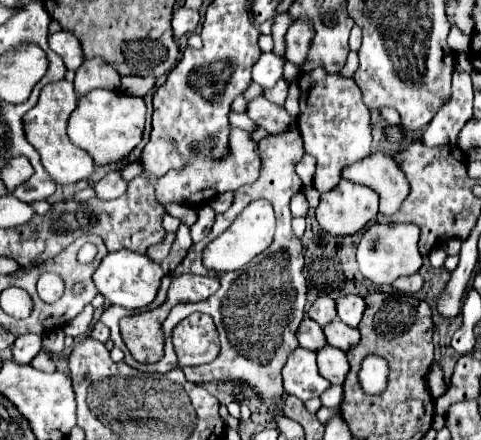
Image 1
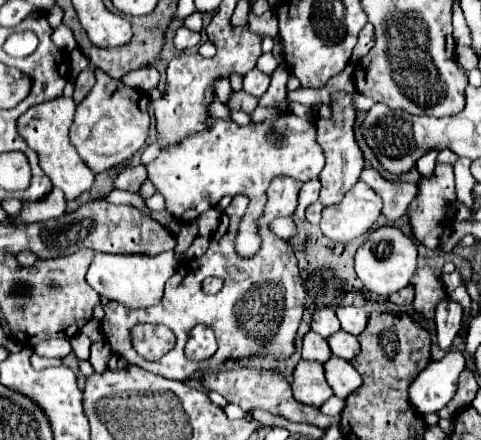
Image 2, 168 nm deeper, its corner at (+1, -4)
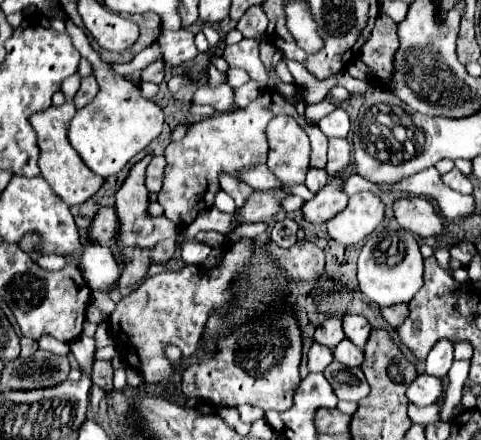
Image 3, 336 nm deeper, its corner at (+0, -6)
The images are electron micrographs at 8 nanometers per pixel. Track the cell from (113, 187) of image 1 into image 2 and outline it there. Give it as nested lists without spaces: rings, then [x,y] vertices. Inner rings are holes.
[[[140,164],[140,166],[134,166],[134,168],[126,168],[114,182],[116,182],[116,188],[130,190],[130,192],[138,192],[140,186],[146,180],[148,180],[146,168]]]

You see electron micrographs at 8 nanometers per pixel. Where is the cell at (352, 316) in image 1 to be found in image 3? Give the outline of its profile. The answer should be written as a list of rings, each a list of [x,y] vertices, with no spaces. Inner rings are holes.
[[[347,314],[347,316],[343,318],[343,330],[345,330],[345,336],[347,336],[353,344],[357,344],[359,348],[363,348],[365,342],[367,342],[367,336],[369,336],[369,332],[371,332],[371,326],[369,326],[369,322],[367,322],[363,316]]]

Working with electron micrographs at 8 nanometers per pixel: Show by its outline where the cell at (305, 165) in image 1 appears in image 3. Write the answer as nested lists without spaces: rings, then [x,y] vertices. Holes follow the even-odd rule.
[[[271,92],[271,104],[263,106],[259,98],[249,104],[247,108],[237,108],[231,112],[223,112],[211,118],[203,118],[195,124],[191,124],[187,136],[181,142],[171,142],[163,156],[167,160],[165,172],[163,172],[163,188],[159,192],[159,204],[165,210],[165,216],[171,222],[177,222],[178,226],[191,224],[201,210],[213,206],[214,198],[221,186],[219,186],[219,174],[225,172],[229,176],[237,176],[241,168],[247,166],[259,166],[267,162],[267,138],[265,138],[265,126],[271,118],[279,114],[293,116],[301,128],[307,132],[311,140],[311,168],[325,168],[327,164],[327,136],[319,130],[317,124],[309,124],[303,120],[295,106],[287,102],[281,94]]]

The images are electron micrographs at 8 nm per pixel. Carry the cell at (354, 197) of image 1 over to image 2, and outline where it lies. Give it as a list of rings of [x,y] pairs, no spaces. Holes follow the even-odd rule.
[[[356,182],[340,204],[322,210],[320,228],[324,236],[334,242],[350,242],[368,232],[380,216],[380,210],[380,196],[376,196],[364,182]]]

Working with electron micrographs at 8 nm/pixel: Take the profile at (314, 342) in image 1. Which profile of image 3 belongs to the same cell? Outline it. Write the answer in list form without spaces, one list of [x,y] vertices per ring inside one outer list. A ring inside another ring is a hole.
[[[313,342],[313,346],[309,348],[309,354],[307,354],[309,372],[323,372],[329,366],[329,362],[333,362],[333,352],[329,348],[325,348],[323,344]]]

